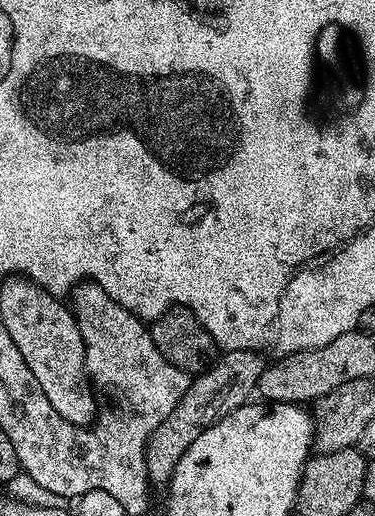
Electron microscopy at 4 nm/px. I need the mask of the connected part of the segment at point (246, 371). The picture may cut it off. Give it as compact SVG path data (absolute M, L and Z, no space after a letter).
M251 350L224 351L215 363L198 373L188 383L187 392L179 399L179 405L167 415L147 439L147 475L152 481L170 481L171 472L177 466L179 455L187 449L203 429L215 424L222 416L228 416L252 399L265 367L260 353Z

